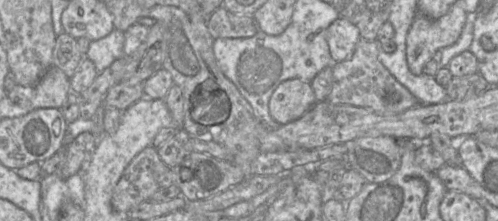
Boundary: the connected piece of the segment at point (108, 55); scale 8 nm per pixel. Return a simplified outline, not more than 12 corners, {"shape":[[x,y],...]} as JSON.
{"shape":[[124,31],[90,42],[86,56],[98,73],[125,56]]}

